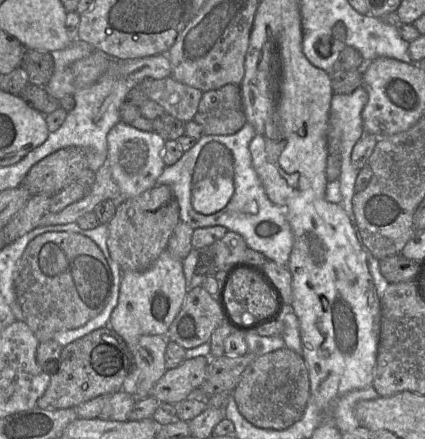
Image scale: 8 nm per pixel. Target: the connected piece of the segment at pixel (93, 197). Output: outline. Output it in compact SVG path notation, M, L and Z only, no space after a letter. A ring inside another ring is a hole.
M103 165L96 172L96 178L91 191L81 200L69 205L58 213L47 212L40 220L40 226L74 223L102 201L112 199L122 201L122 193L114 181L110 166Z

